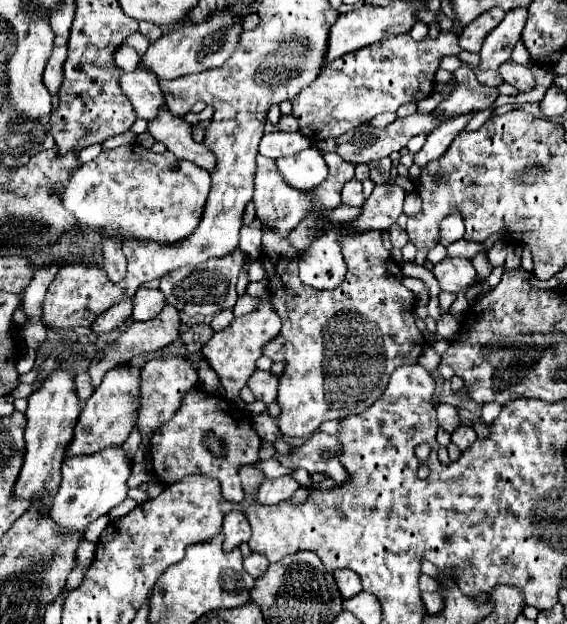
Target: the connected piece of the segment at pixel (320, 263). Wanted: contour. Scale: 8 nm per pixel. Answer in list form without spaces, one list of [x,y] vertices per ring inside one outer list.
[[[328,229],[300,259],[300,279],[314,289],[336,289],[346,275],[346,265],[340,253],[340,231]]]

